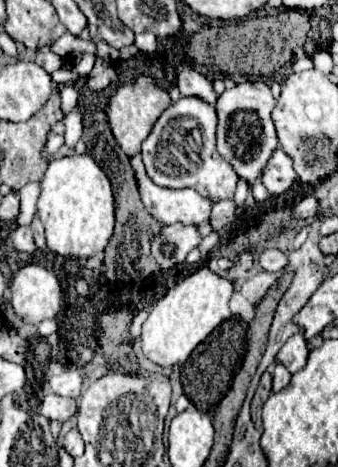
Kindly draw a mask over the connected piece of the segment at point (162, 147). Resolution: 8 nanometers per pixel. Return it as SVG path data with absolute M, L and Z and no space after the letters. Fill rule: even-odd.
M180 97L154 123L142 143L142 159L148 177L160 187L192 187L212 201L232 199L236 189L236 171L216 149L216 111L198 97Z

